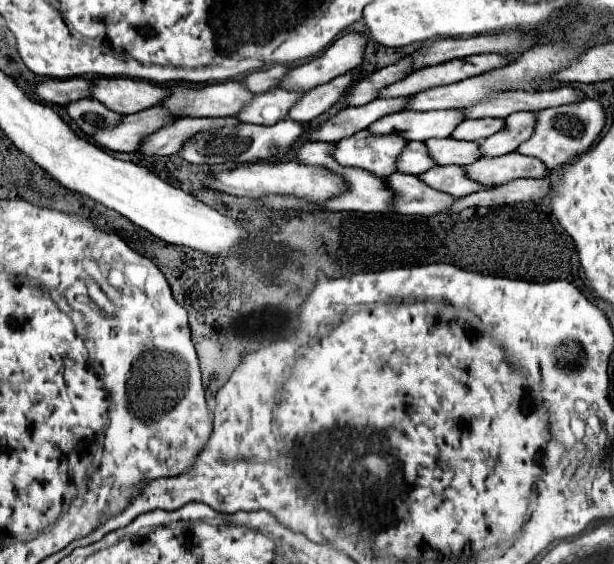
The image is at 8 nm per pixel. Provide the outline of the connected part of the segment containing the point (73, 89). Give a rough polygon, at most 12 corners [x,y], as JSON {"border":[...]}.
{"border":[[46,80],[36,94],[44,102],[70,104],[90,98],[92,80]]}

